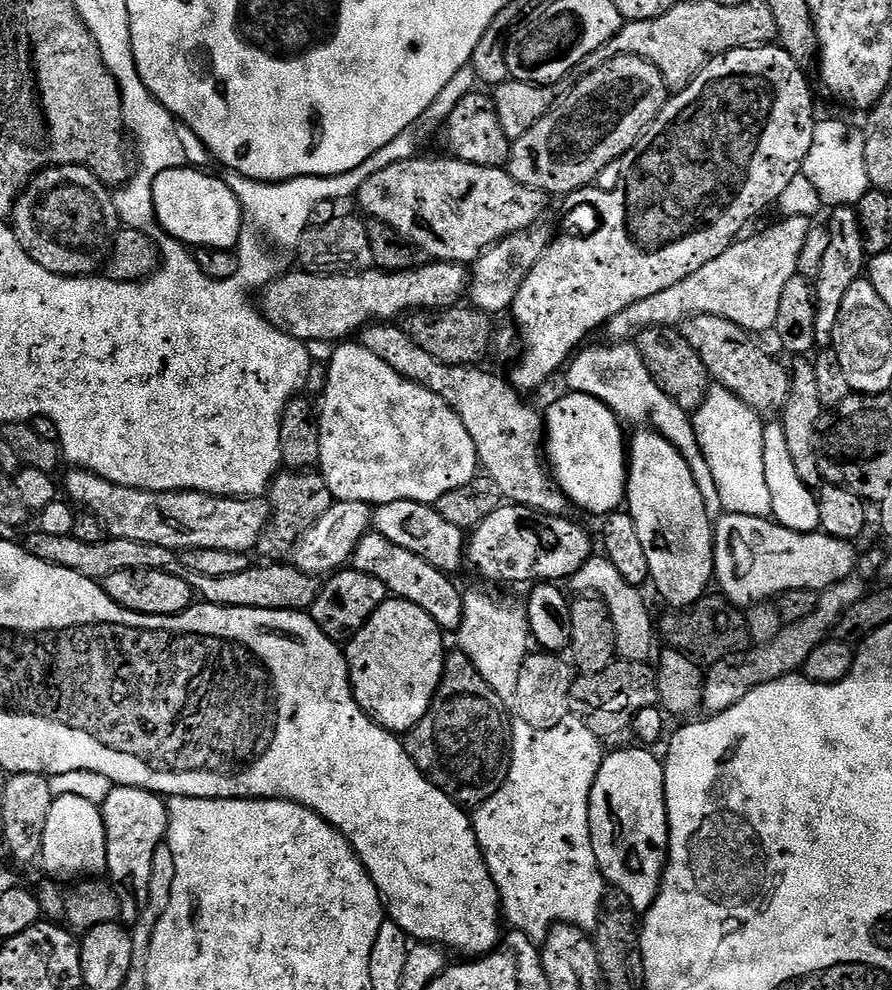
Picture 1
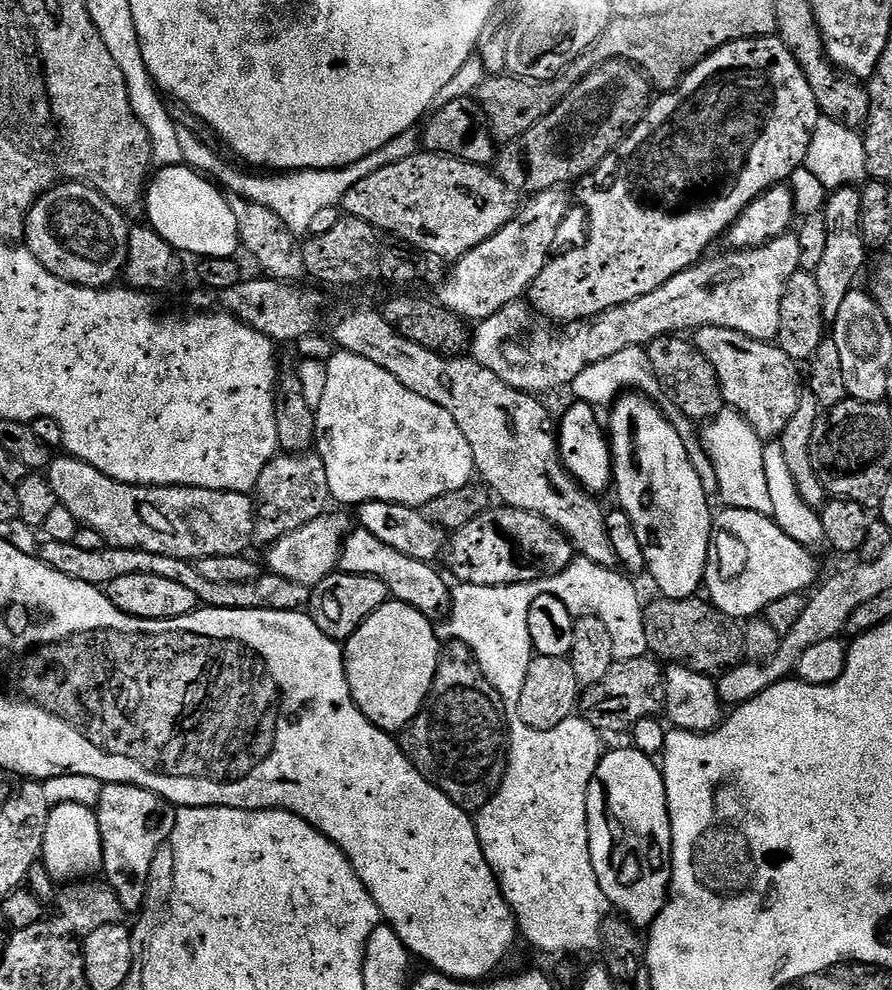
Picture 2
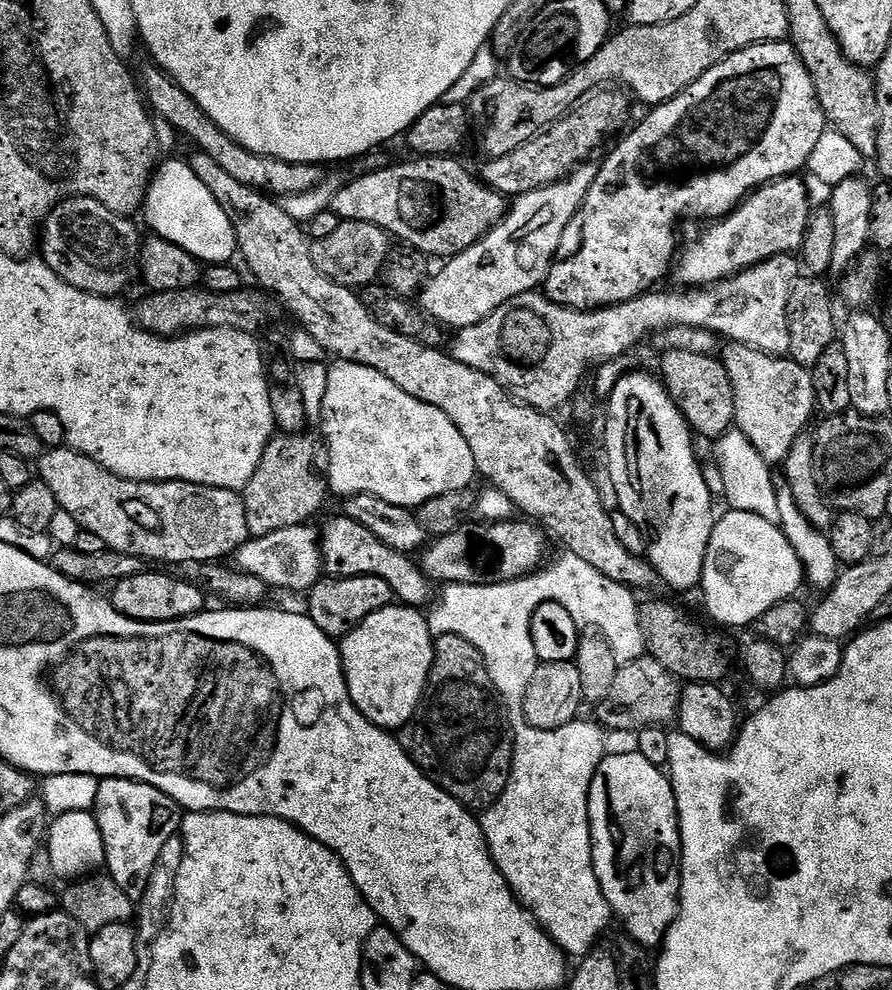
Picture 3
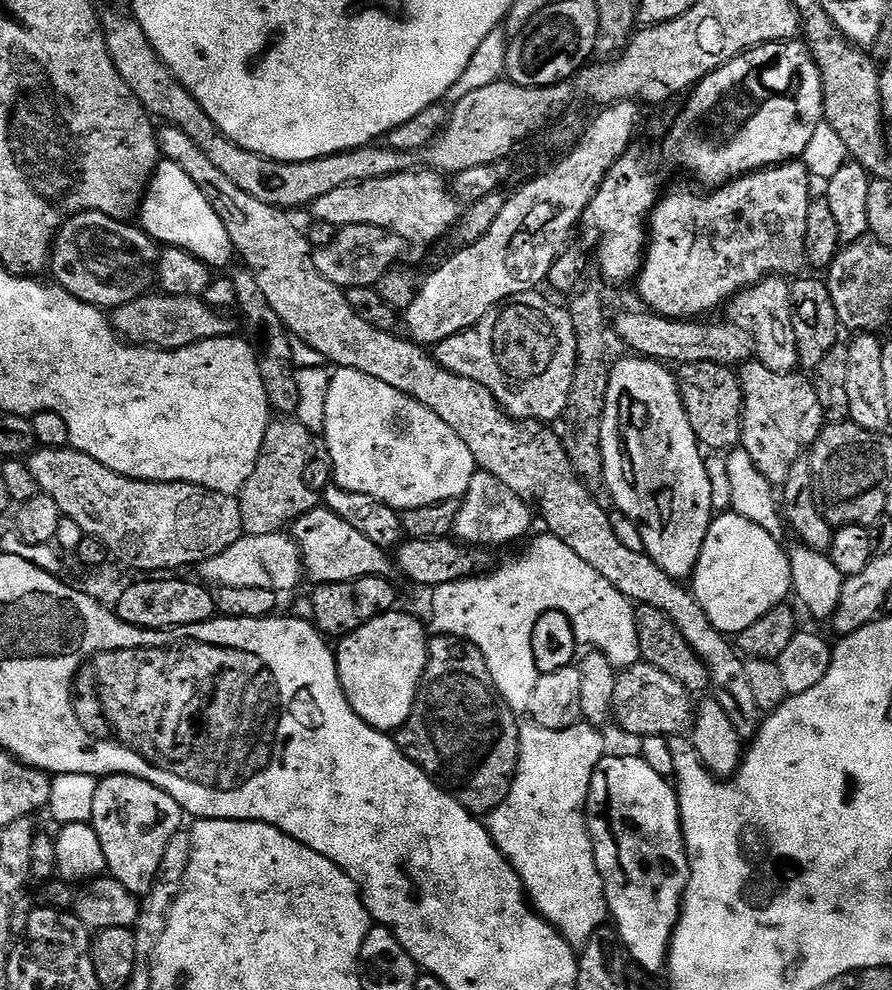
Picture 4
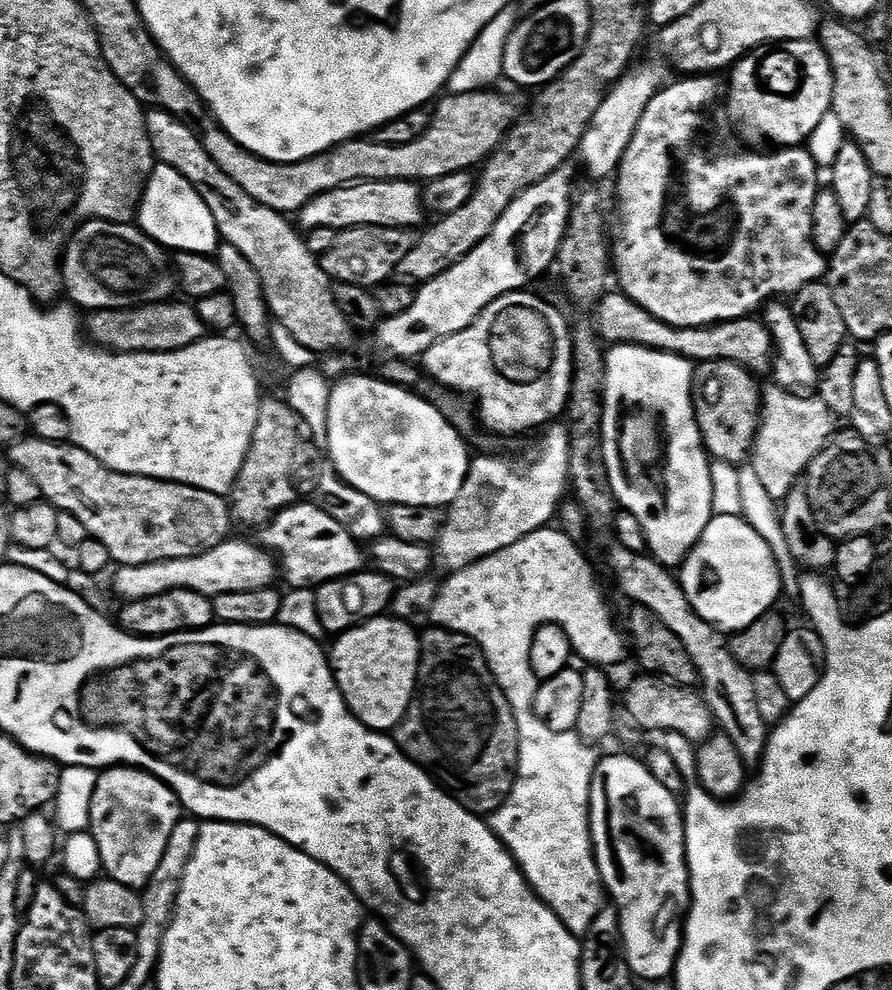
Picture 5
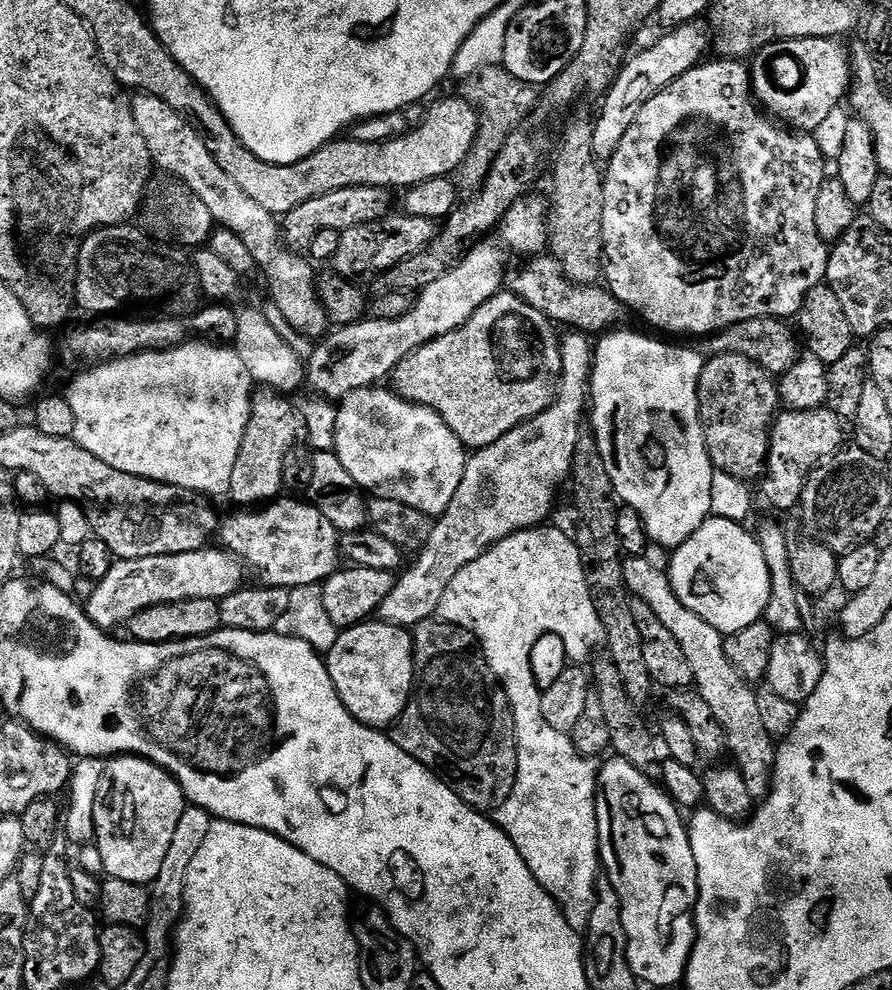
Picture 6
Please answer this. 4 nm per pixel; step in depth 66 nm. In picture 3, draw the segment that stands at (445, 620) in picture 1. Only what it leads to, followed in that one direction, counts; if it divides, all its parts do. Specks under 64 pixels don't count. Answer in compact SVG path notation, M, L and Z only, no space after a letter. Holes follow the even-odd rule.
M355 518L349 520L332 520L322 528L322 539L320 540L320 554L324 557L324 572L329 577L339 578L342 576L377 576L390 586L393 595L407 607L422 608L428 600L431 583L424 576L419 567L412 561L408 562L409 557L401 553L398 549L392 549L383 543L366 526L360 524Z

